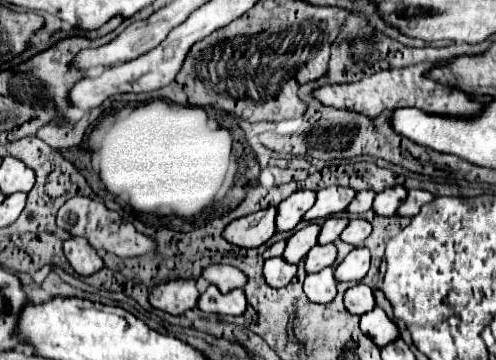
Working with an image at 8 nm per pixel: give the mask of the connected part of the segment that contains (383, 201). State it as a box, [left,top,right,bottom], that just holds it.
[373,185,407,217]

